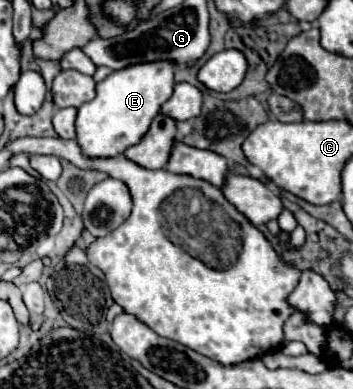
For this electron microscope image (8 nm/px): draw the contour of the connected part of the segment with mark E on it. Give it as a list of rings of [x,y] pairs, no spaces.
[[[140,62],[136,66],[126,66],[124,70],[114,70],[102,82],[96,84],[96,98],[78,108],[76,118],[76,140],[82,146],[84,156],[118,156],[128,146],[138,144],[146,134],[152,118],[160,112],[160,106],[172,96],[176,62]]]

